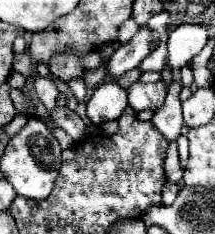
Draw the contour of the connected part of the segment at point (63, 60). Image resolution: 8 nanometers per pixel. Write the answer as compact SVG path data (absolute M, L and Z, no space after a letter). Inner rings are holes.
M99 50L87 53L87 57L71 57L71 55L55 55L49 61L49 69L55 77L69 81L73 77L81 77L83 69L96 69L97 59L101 59Z

